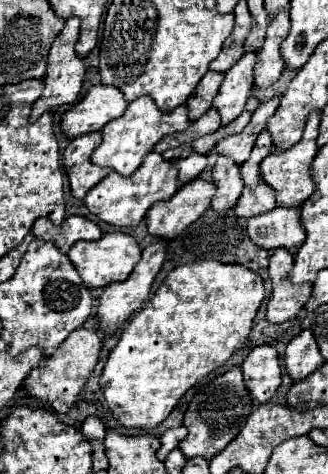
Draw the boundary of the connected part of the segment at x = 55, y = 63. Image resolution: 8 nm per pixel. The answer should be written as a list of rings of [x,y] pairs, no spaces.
[[[68,18],[64,30],[54,40],[54,44],[52,44],[52,48],[48,52],[48,68],[46,68],[46,76],[44,76],[44,92],[32,106],[30,122],[38,120],[44,112],[52,112],[58,106],[76,102],[76,98],[80,94],[80,88],[82,88],[84,70],[86,70],[84,68],[84,60],[74,52],[74,44],[78,40],[78,30],[80,30],[80,20],[78,18]]]

